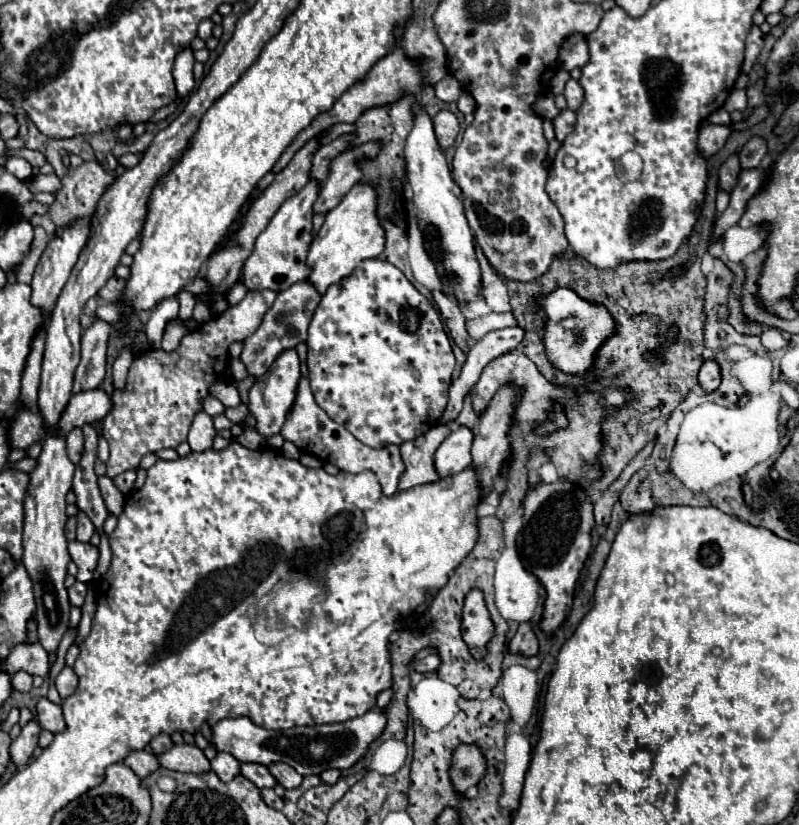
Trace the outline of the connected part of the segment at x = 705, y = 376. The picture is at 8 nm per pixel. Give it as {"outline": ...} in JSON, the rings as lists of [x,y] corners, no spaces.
{"outline":[[[706,360],[700,368],[700,374],[698,374],[698,380],[700,384],[712,392],[720,386],[720,380],[722,380],[722,370],[720,370],[720,364],[716,360]]]}

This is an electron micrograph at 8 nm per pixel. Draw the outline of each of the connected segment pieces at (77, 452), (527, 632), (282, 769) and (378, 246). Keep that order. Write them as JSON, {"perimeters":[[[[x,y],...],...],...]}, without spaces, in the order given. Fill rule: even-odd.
{"perimeters":[[[[74,428],[68,436],[66,436],[66,450],[68,450],[68,458],[78,464],[80,462],[80,456],[82,456],[82,446],[84,444],[84,436],[82,436],[82,430],[80,428]]],[[[522,622],[518,632],[516,632],[516,636],[510,640],[508,650],[512,654],[518,652],[518,654],[524,654],[524,656],[534,656],[534,654],[538,654],[538,648],[540,648],[538,636],[536,636],[532,624],[530,622]]],[[[284,762],[272,764],[272,766],[268,766],[268,770],[274,774],[274,778],[278,780],[278,784],[282,784],[286,790],[292,790],[292,788],[300,786],[300,782],[304,780],[296,770],[292,770],[292,766],[288,766]]],[[[358,182],[344,200],[326,214],[326,220],[316,234],[310,252],[308,252],[308,266],[312,266],[312,274],[308,280],[318,288],[320,294],[326,292],[330,284],[336,284],[340,278],[348,276],[358,262],[378,258],[384,252],[386,246],[386,234],[380,226],[380,220],[376,216],[376,188],[372,184]]]]}

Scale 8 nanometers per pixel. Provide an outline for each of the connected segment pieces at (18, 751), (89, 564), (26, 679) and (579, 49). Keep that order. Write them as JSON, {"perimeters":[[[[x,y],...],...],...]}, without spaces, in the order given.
{"perimeters":[[[[28,722],[22,728],[22,734],[10,744],[10,760],[18,768],[26,766],[32,760],[32,752],[38,746],[38,734],[40,734],[40,724],[38,722]]],[[[72,540],[68,544],[68,552],[78,566],[76,580],[80,582],[90,582],[94,578],[94,570],[98,566],[98,548],[92,544],[82,544],[78,540]]],[[[19,672],[16,676],[12,676],[12,686],[16,692],[30,692],[33,687],[32,676],[26,676],[25,672]]],[[[576,34],[570,36],[562,48],[560,48],[560,68],[564,70],[572,70],[572,68],[584,68],[588,64],[590,52],[588,52],[588,44],[584,40],[584,36]]]]}

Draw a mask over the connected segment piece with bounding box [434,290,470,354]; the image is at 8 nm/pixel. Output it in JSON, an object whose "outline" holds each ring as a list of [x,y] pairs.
{"outline":[[[440,290],[434,292],[434,300],[436,300],[438,308],[440,308],[442,320],[446,322],[446,328],[448,328],[450,336],[452,336],[454,342],[460,346],[460,350],[462,350],[464,354],[468,354],[468,350],[470,350],[470,348],[468,348],[468,338],[470,338],[470,334],[468,334],[468,328],[466,328],[466,318],[464,318],[464,314],[460,312],[458,304],[456,304],[452,298],[448,298],[446,294],[442,294]]]}

